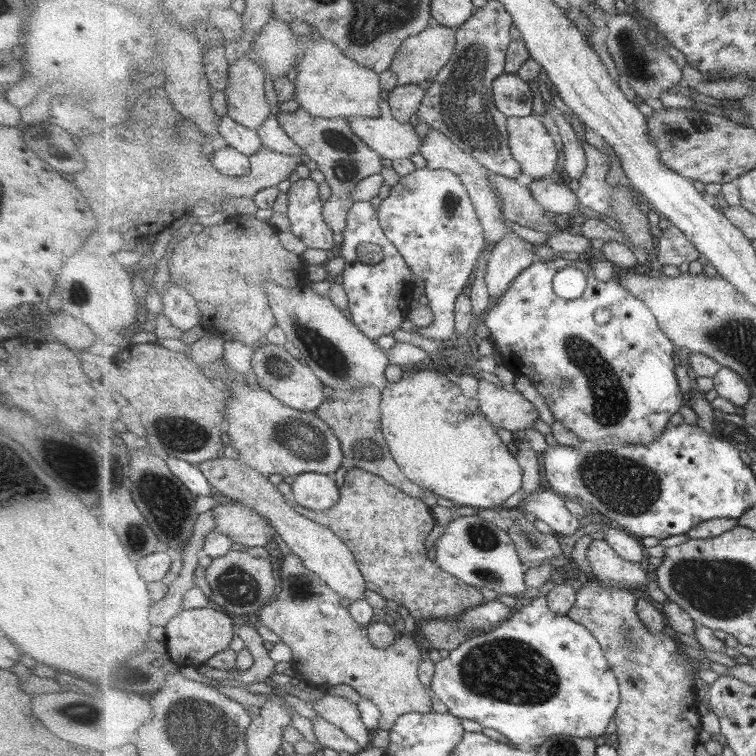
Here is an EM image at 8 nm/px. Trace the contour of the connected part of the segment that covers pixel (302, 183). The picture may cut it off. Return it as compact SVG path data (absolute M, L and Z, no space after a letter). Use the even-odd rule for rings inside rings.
M304 176L291 184L288 196L288 225L308 248L331 250L334 230L324 217L324 203L319 198L319 184Z

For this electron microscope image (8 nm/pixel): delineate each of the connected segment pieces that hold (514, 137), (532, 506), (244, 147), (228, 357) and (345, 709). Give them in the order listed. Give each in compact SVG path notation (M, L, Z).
M537 114L525 117L508 117L509 144L513 156L522 164L522 172L531 176L533 181L553 178L558 168L560 151L555 148L555 140L551 138L545 124Z
M553 489L535 490L533 494L525 495L523 513L529 512L535 515L535 518L546 523L553 530L554 534L565 534L571 536L577 532L577 528L582 524L581 518L575 517L566 506L566 500Z
M228 114L222 117L219 132L227 146L236 148L247 156L257 154L263 146L258 131L247 128Z
M241 340L225 341L222 360L243 376L250 384L258 385L255 370L252 368L253 357L258 346L247 345Z
M323 694L321 699L311 704L319 717L323 716L331 723L336 724L349 737L353 737L363 748L370 744L373 731L365 728L361 720L361 712L351 700L333 694Z

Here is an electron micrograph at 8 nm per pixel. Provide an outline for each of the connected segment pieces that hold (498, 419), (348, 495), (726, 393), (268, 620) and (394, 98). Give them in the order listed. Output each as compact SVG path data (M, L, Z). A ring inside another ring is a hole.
M479 380L477 400L480 410L498 428L509 430L515 435L518 430L535 428L539 410L521 392L508 386L497 386Z
M359 467L347 471L340 492L339 502L330 510L322 512L304 508L295 502L293 496L289 498L289 502L297 513L331 529L341 537L341 540L344 540L346 545L349 545L356 556L357 564L360 564L361 572L364 573L369 590L376 592L386 600L393 600L406 607L415 619L421 618L421 620L455 618L468 609L474 609L487 602L479 588L459 580L442 569L436 560L431 561L429 558L425 542L436 525L431 508L419 497L412 497L401 488L393 486L385 480L385 477L377 476Z
M723 367L714 379L714 390L718 396L744 408L751 401L751 390L747 382L731 368Z
M292 551L284 556L279 569L278 594L269 607L258 612L258 620L291 646L294 652L291 664L296 676L316 685L348 684L380 710L379 729L389 732L400 716L409 713L433 712L433 694L420 679L420 665L425 661L426 654L419 648L415 635L403 633L391 647L385 650L377 648L369 638L368 626L355 622L347 607L343 606L343 598L323 578L319 578L319 574L309 570L303 559Z
M418 84L399 85L390 91L388 102L395 119L401 123L409 123L411 116L418 114L427 91Z

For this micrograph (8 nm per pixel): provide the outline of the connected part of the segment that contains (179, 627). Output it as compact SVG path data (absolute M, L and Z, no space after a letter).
M207 608L182 609L167 624L167 646L172 660L180 667L198 668L205 665L216 654L229 649L233 642L233 634L237 633L237 627L229 614L219 610Z

